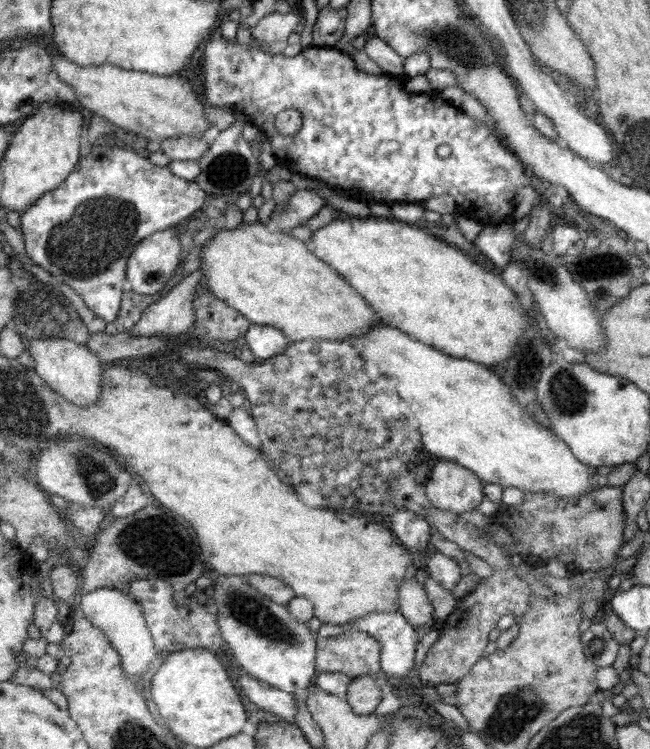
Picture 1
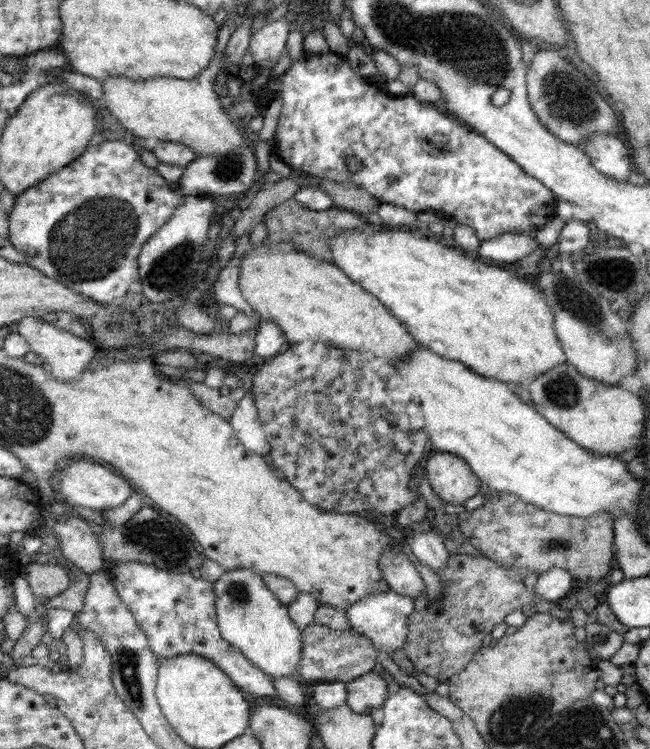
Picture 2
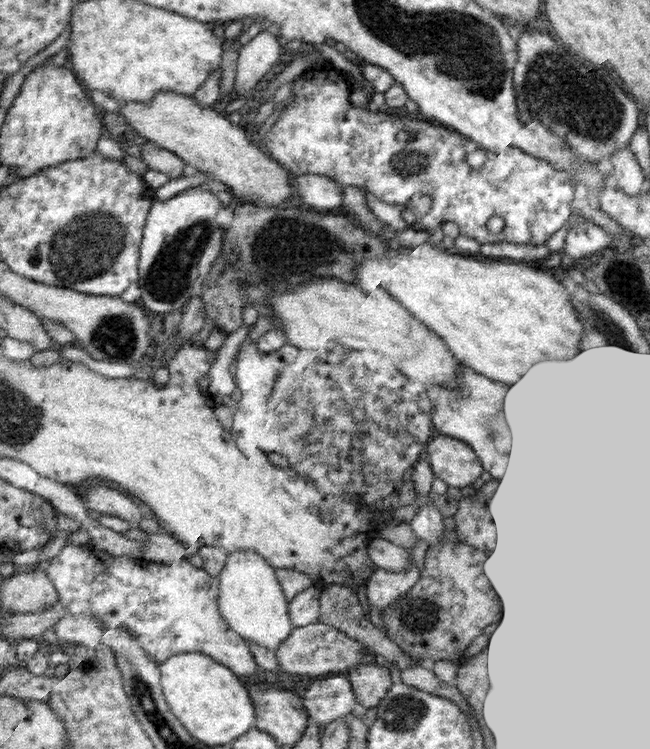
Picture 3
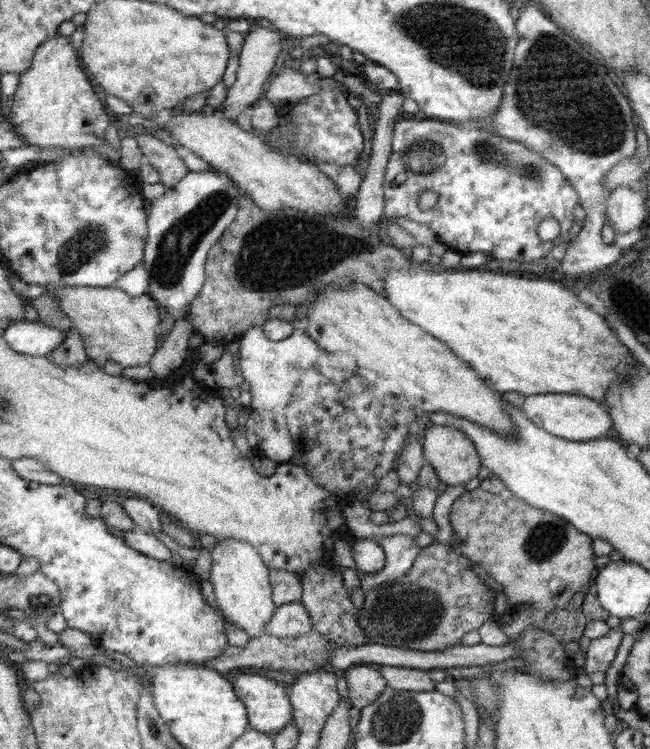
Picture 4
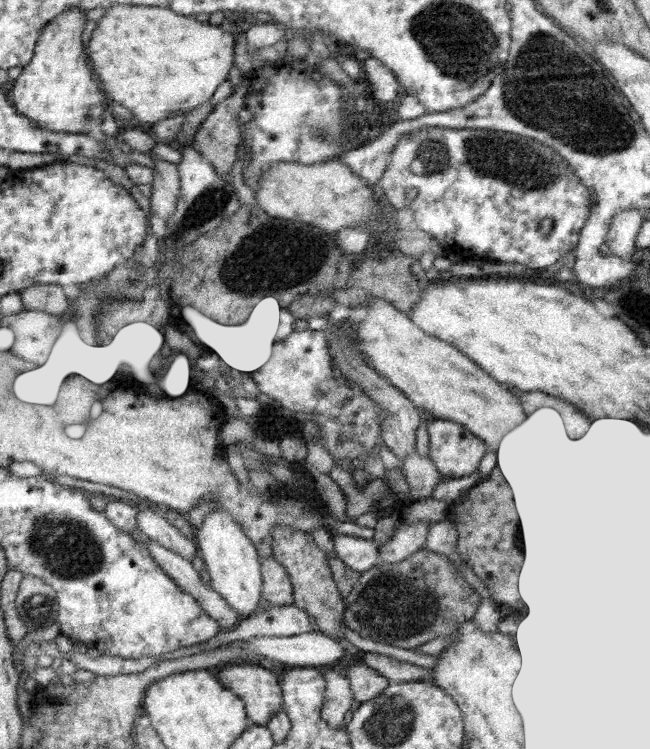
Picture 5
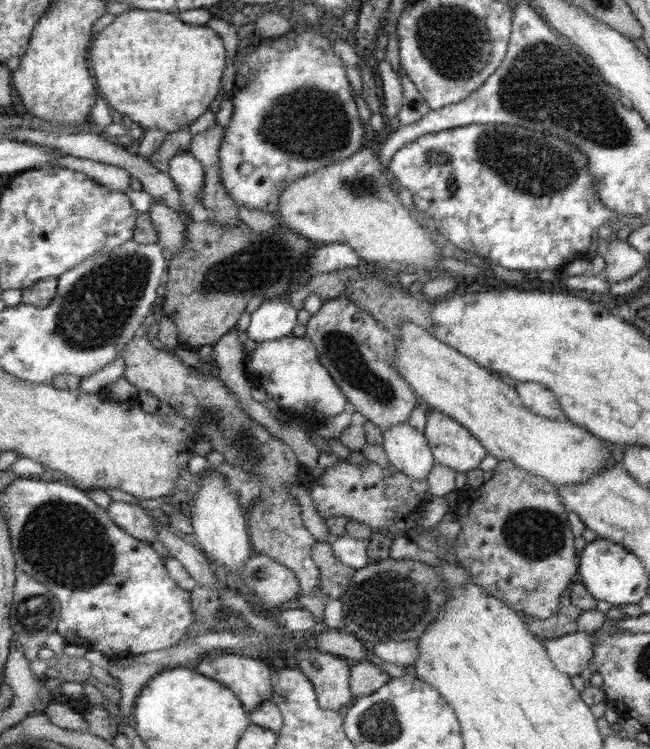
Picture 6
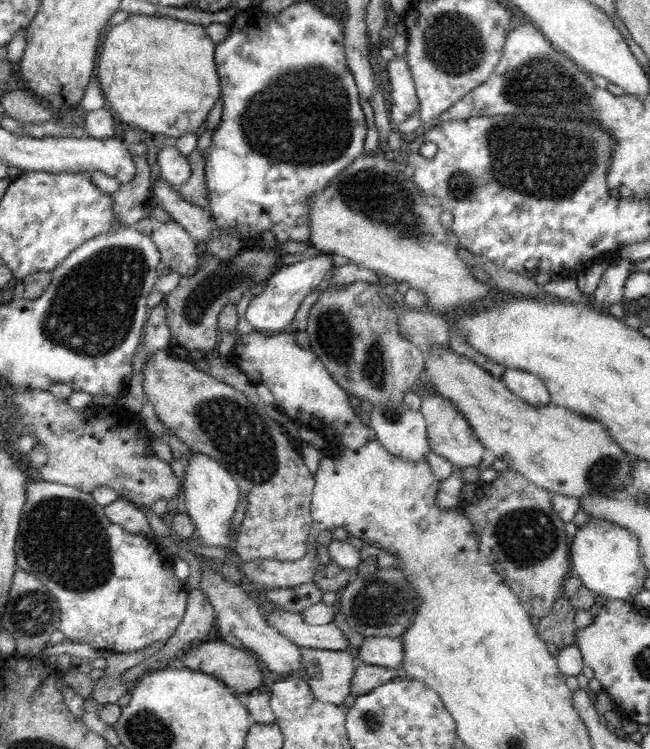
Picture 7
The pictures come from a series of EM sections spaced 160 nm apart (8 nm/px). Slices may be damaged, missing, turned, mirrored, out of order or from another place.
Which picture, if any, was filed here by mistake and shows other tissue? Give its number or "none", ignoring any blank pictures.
none

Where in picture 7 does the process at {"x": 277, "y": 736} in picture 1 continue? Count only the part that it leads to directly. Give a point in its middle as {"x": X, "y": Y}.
{"x": 240, "y": 673}

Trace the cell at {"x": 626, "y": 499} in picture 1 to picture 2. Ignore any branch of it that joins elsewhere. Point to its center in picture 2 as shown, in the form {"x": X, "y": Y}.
{"x": 636, "y": 558}

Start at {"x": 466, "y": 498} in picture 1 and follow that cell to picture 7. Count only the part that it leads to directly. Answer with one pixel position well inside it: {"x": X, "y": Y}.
{"x": 450, "y": 436}

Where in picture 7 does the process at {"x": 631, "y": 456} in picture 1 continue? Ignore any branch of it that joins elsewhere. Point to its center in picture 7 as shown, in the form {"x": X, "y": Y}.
{"x": 531, "y": 390}

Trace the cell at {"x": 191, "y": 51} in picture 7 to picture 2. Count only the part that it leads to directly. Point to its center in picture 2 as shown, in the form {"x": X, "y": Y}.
{"x": 110, "y": 31}

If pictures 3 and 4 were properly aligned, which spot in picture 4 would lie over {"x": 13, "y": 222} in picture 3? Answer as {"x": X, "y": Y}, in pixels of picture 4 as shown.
{"x": 18, "y": 217}

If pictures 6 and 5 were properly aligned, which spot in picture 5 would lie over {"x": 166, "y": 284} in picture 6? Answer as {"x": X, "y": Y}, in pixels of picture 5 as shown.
{"x": 166, "y": 284}

